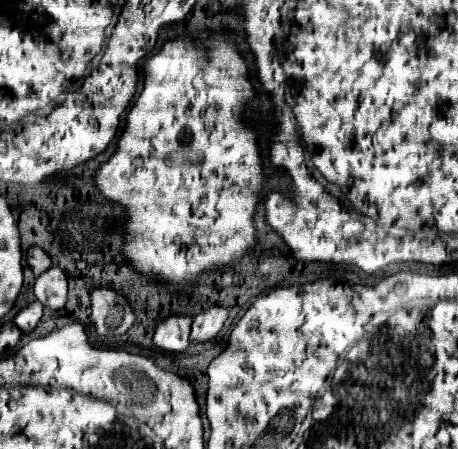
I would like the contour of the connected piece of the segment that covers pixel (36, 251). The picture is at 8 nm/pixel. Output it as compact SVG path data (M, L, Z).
M31 246L31 248L27 250L27 264L29 264L29 268L33 270L33 274L39 276L39 274L43 274L43 272L51 266L51 258L49 258L49 254L47 254L45 250L41 250L39 246Z

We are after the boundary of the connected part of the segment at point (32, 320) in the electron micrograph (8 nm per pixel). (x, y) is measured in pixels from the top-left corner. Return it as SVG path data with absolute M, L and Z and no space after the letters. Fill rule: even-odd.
M35 300L35 302L31 302L31 304L27 304L17 316L15 316L15 324L17 324L17 328L21 330L21 332L31 332L35 326L37 326L37 322L41 320L41 314L43 314L43 304L39 304L39 300Z

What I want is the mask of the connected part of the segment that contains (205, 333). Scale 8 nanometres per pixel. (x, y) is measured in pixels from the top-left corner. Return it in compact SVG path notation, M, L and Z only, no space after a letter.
M211 306L203 312L199 312L193 320L193 330L191 330L191 342L207 342L213 340L219 330L223 328L227 320L227 310L221 306Z

